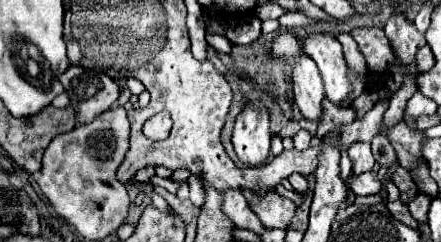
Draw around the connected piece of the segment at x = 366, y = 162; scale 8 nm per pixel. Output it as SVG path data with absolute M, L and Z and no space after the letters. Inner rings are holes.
M368 142L354 144L354 146L348 150L348 156L350 156L350 160L352 160L352 176L360 176L362 172L372 170L374 164L376 164Z

